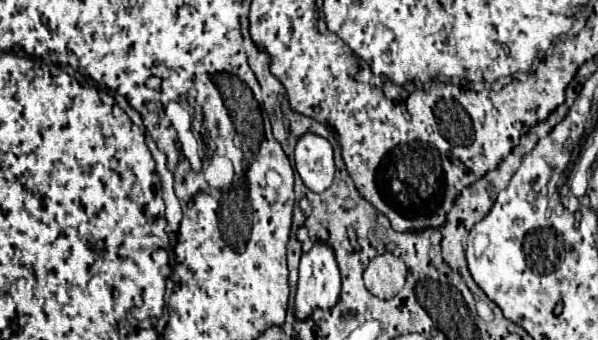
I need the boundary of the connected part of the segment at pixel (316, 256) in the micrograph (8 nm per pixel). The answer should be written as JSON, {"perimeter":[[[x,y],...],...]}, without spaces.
{"perimeter":[[[315,244],[301,256],[299,288],[295,292],[295,314],[307,318],[315,308],[327,310],[339,302],[341,276],[333,250],[325,244]]]}

